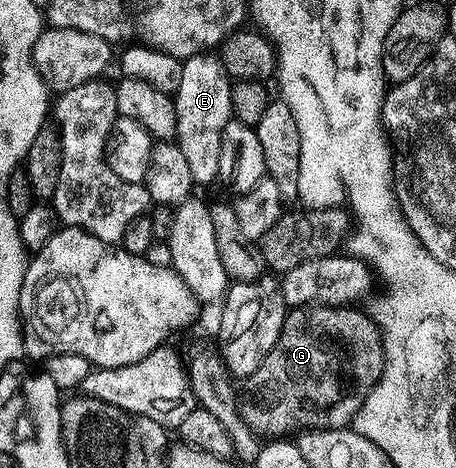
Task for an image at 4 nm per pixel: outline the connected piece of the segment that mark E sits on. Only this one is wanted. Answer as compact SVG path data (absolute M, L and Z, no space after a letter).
M204 52L194 54L192 58L182 59L183 71L179 86L175 89L175 111L177 112L177 128L175 129L175 138L177 145L189 163L189 172L191 173L192 183L212 182L218 179L217 164L221 160L221 132L225 124L232 121L231 117L231 83L227 73L223 71L223 63L219 61L214 53Z

